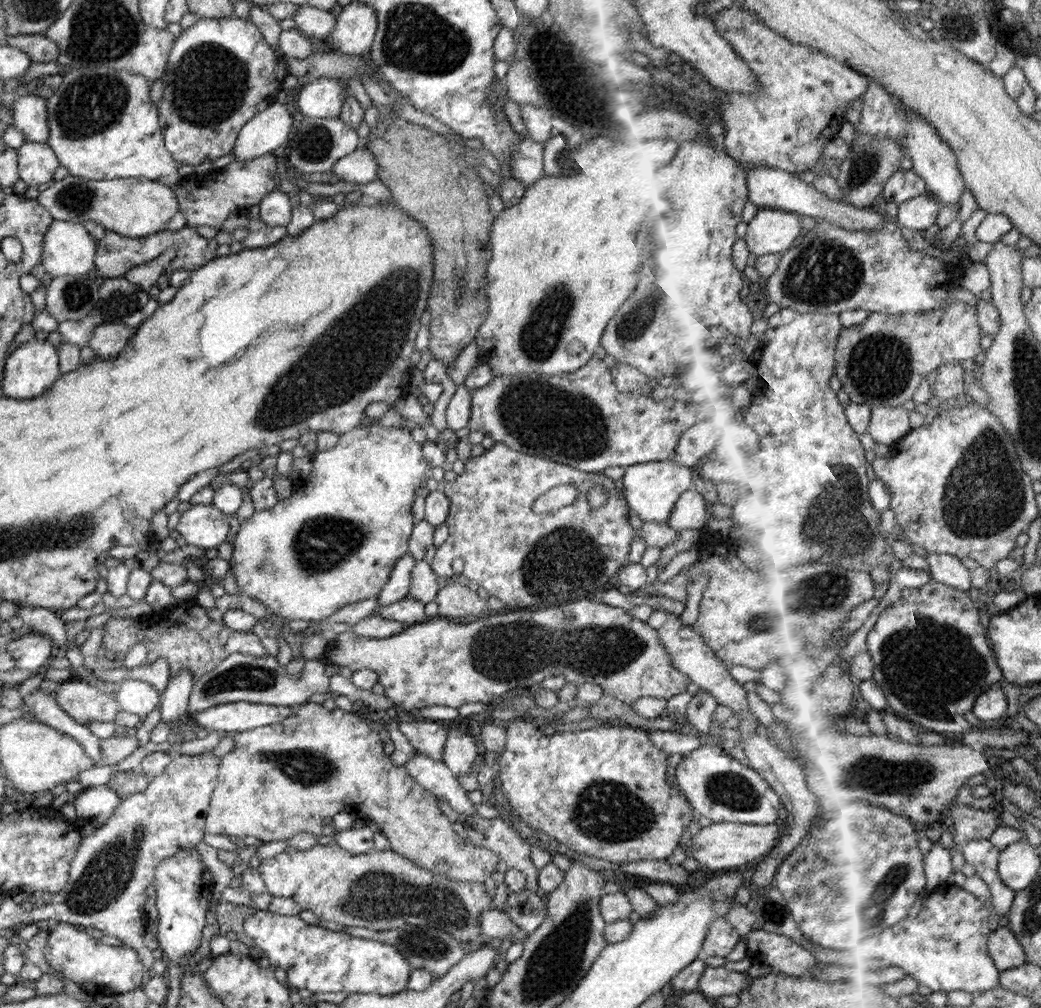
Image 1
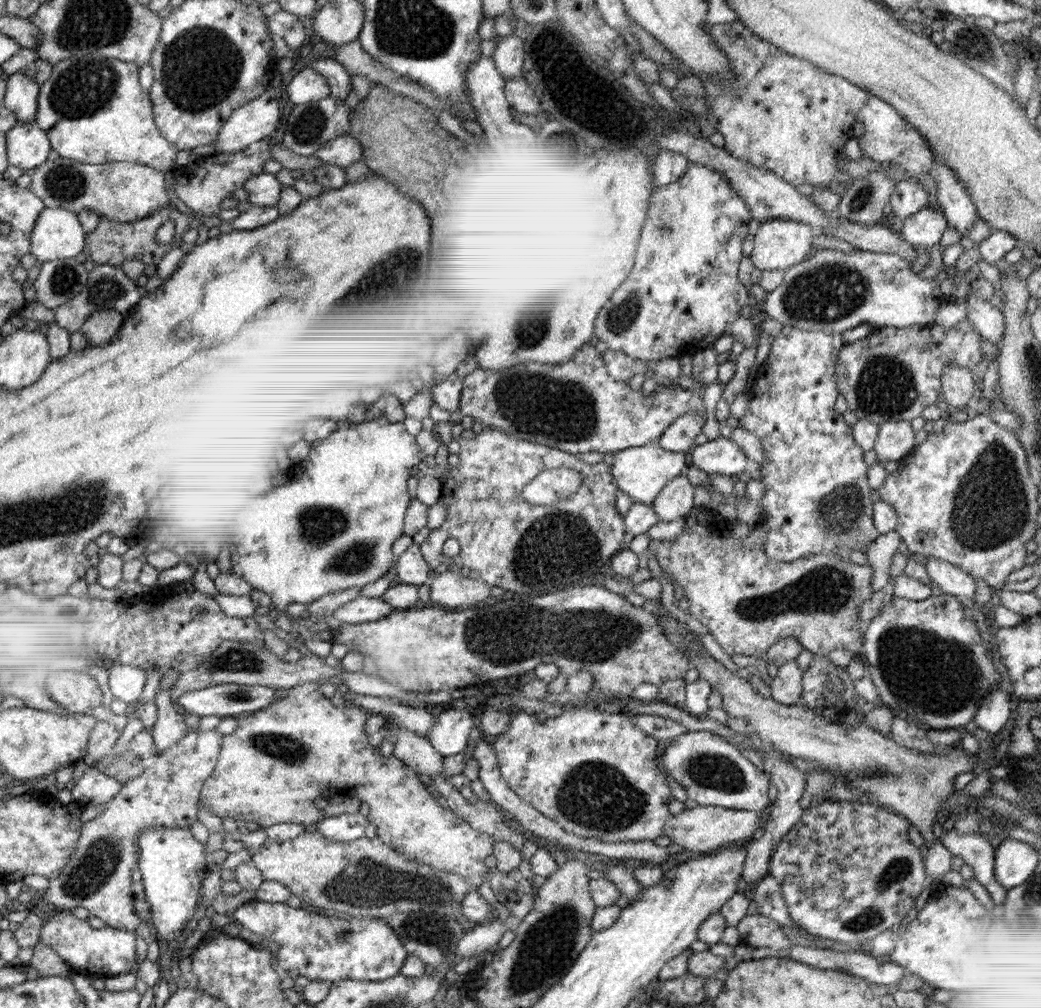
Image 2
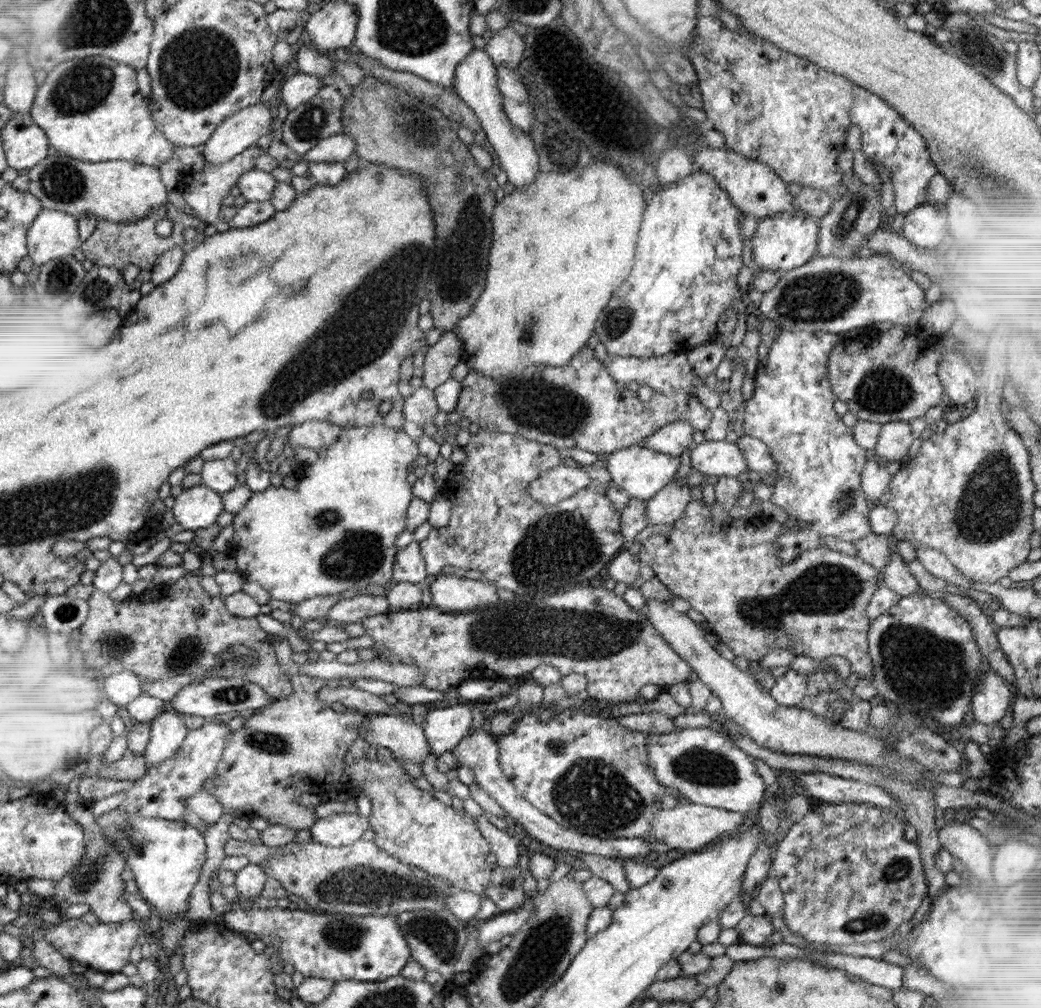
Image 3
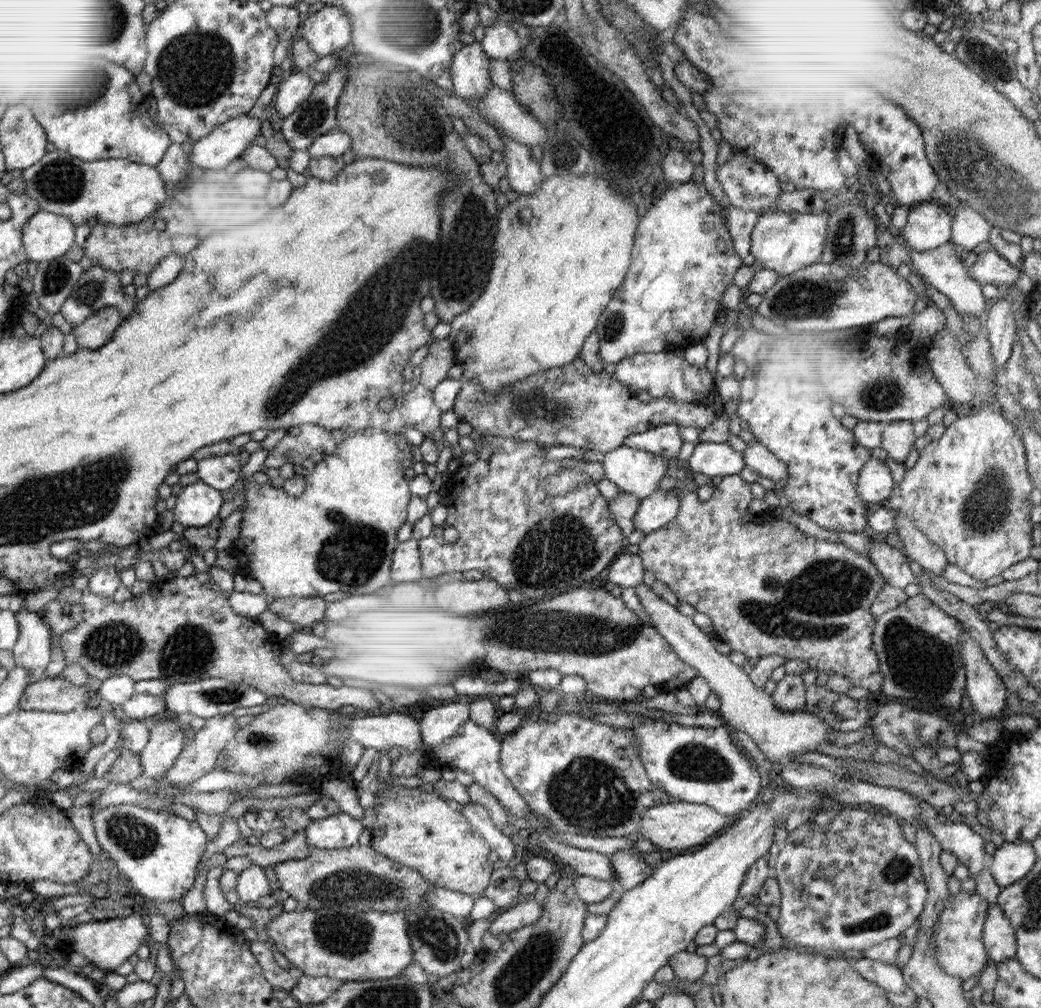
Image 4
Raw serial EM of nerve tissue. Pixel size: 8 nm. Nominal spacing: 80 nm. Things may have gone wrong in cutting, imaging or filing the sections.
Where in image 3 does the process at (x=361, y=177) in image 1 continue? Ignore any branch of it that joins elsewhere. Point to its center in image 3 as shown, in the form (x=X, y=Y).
(x=338, y=149)

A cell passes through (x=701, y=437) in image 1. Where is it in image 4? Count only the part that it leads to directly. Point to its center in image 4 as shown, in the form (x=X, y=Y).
(x=665, y=441)

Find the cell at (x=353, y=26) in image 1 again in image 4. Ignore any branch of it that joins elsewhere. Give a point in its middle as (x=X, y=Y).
(x=329, y=30)

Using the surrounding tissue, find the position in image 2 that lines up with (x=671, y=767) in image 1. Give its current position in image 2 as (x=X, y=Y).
(x=664, y=752)

